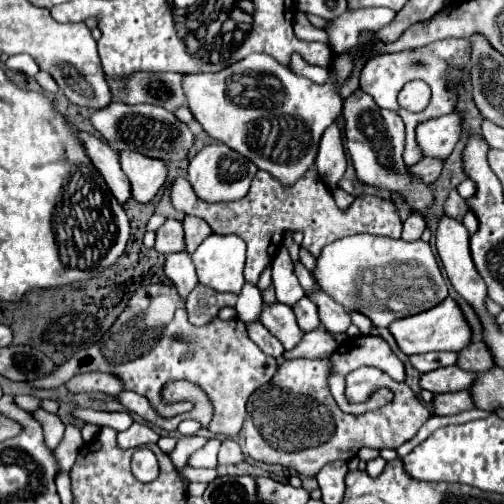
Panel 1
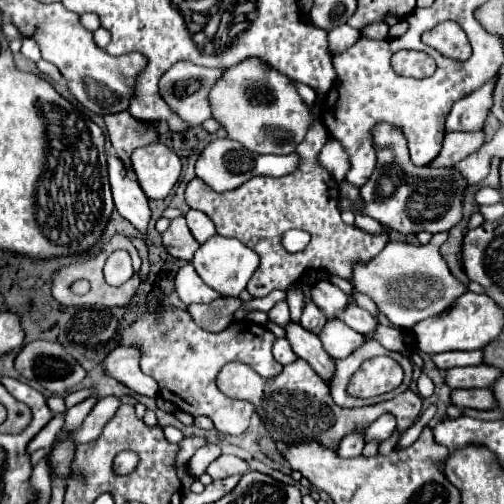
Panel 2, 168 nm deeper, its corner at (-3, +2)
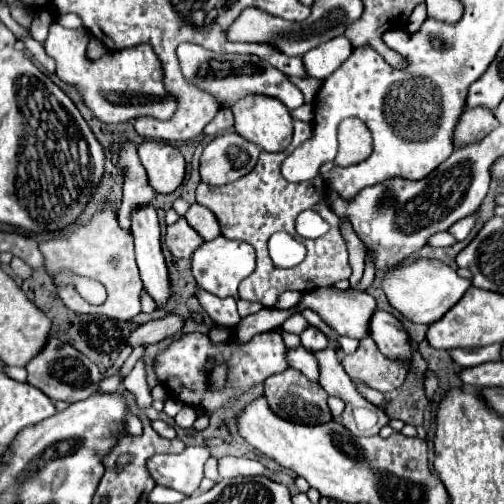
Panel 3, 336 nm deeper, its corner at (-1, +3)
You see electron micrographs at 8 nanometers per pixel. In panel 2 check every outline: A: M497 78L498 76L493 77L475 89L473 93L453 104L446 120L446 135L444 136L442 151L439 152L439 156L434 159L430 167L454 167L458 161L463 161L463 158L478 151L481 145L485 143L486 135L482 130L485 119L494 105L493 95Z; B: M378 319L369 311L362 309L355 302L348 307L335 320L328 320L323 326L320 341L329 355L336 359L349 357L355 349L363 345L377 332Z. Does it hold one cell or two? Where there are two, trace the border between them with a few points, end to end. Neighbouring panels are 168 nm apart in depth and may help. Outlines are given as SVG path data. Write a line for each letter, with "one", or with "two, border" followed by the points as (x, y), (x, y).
A: two, border (481, 130), (463, 131), (446, 132)
B: two, border (338, 318), (352, 328), (366, 337)

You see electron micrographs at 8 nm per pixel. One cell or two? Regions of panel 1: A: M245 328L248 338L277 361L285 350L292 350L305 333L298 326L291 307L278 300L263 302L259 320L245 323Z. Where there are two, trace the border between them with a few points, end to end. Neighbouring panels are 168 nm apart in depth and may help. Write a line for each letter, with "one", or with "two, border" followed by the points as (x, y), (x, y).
A: two, border (259, 320), (282, 344), (284, 350)

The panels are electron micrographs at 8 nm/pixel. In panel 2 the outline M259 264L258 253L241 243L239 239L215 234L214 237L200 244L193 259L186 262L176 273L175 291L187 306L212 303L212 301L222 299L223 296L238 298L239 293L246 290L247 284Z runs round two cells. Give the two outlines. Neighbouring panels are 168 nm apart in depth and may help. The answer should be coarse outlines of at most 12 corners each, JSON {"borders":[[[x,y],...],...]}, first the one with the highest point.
{"borders":[[[215,234],[190,261],[203,282],[238,298],[260,264],[239,239]],[[191,262],[179,269],[175,291],[187,306],[223,297],[203,282]]]}

